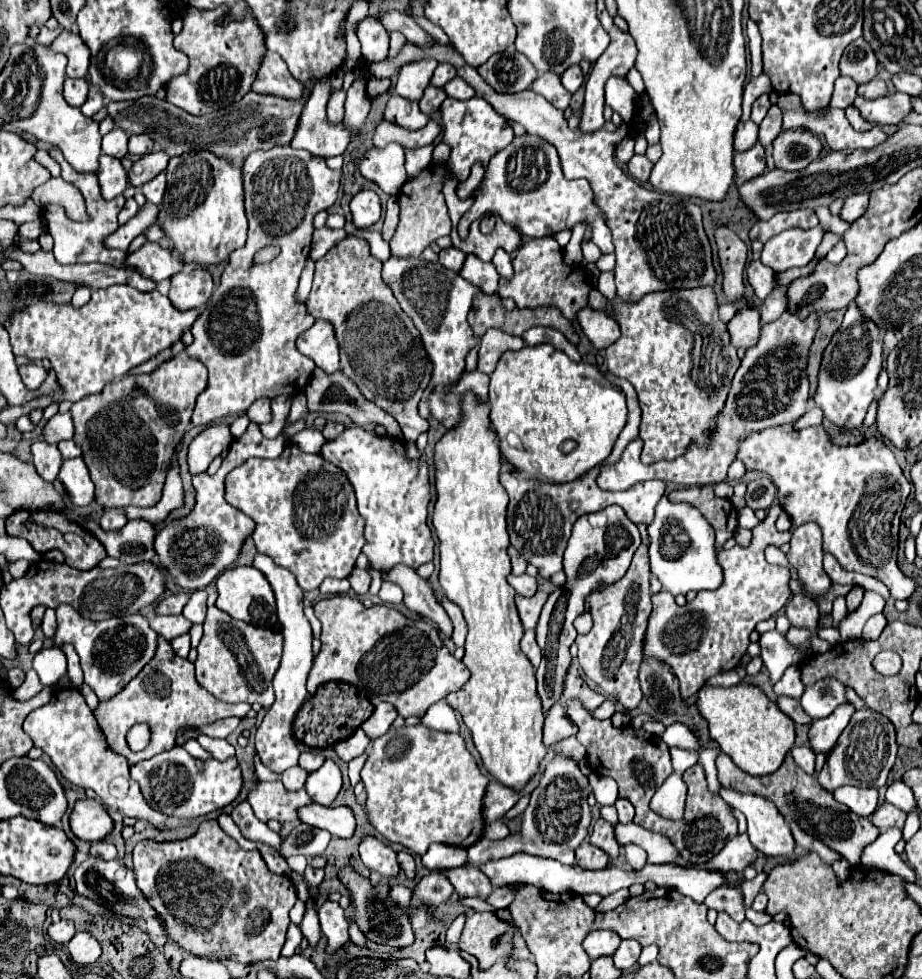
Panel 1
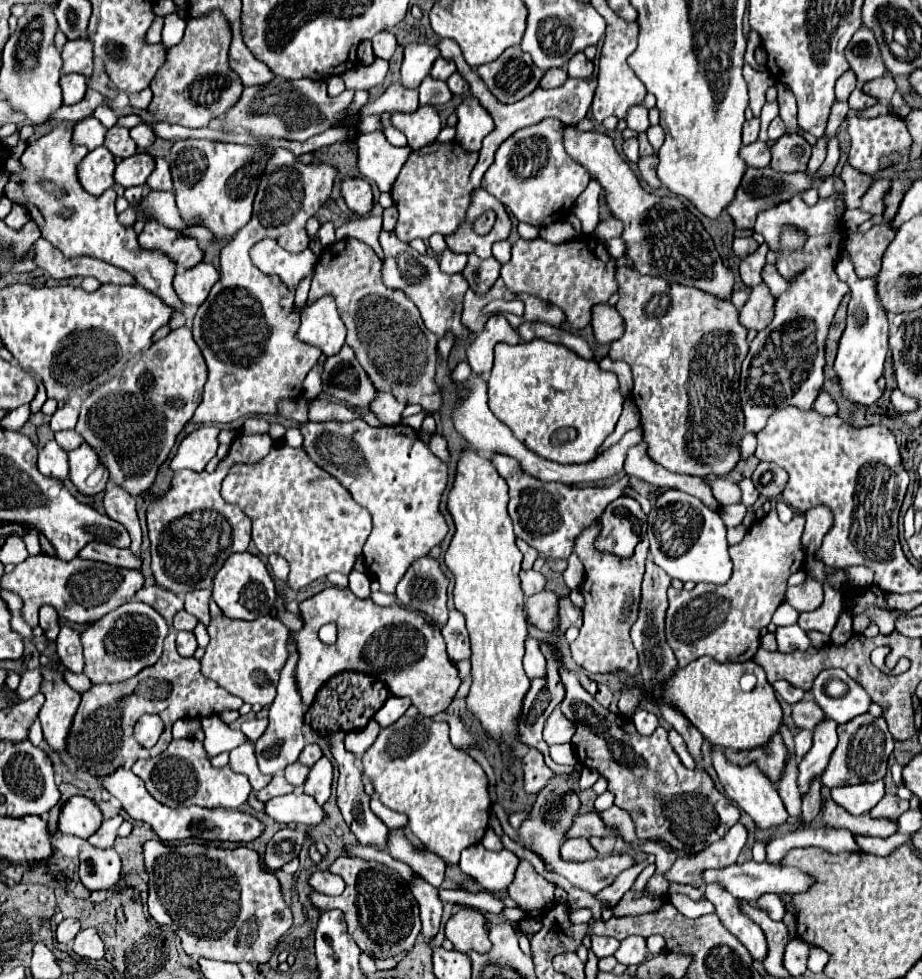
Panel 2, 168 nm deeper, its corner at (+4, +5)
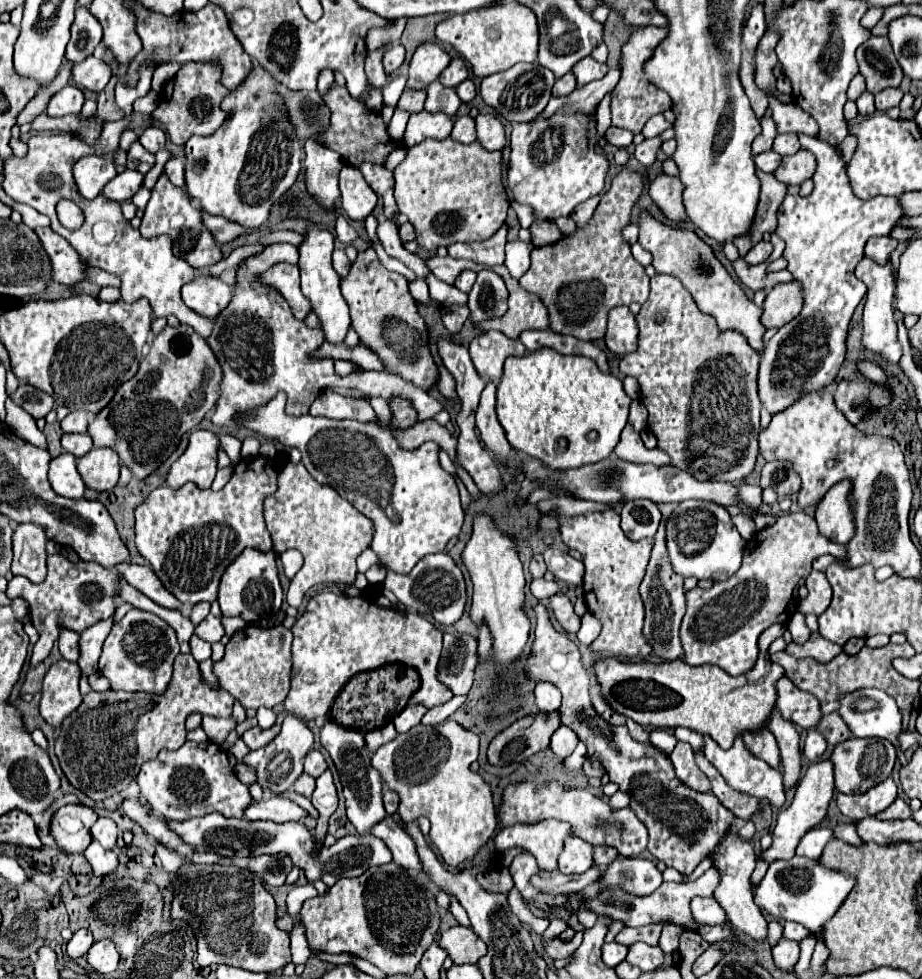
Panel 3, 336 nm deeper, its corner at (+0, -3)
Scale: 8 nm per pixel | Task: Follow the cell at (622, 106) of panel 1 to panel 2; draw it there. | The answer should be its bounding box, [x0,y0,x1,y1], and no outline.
[626,107,650,133]

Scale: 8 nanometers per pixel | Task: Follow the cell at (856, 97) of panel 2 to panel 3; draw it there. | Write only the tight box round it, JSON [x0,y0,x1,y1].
[856,91,876,117]

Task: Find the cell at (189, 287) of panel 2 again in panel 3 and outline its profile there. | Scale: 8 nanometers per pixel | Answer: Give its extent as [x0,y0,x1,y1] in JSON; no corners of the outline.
[182,275,232,317]

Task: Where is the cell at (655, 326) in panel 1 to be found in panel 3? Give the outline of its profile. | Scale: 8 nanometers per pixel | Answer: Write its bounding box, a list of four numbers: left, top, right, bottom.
[620,275,760,481]

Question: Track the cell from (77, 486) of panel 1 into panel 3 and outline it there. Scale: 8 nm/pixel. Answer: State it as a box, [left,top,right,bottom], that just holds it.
[78,449,120,491]

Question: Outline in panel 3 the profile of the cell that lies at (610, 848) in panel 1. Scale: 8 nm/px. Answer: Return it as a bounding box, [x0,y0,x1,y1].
[594,847,618,867]

